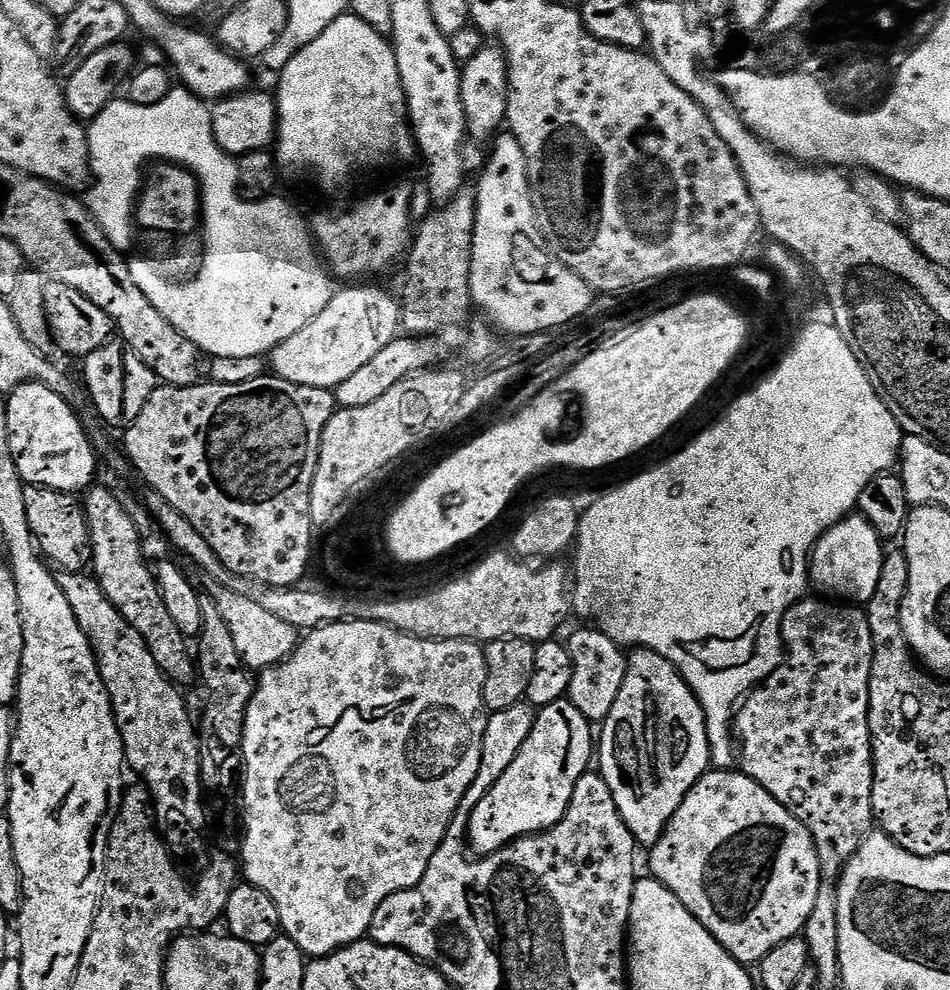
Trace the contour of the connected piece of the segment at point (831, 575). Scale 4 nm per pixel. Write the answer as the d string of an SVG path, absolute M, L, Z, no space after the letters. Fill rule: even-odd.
M859 514L850 515L845 520L839 520L812 549L811 587L817 588L821 597L836 602L867 605L868 600L874 598L874 590L878 590L878 577L882 574L885 555L885 545L868 519Z

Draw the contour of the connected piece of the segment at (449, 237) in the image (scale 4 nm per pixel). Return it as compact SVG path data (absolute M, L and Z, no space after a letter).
M465 186L460 189L460 193L456 195L455 200L451 201L447 206L440 206L437 212L432 212L424 221L419 221L418 227L414 232L412 246L406 257L406 265L408 269L404 272L404 296L402 295L402 328L409 336L426 336L439 337L440 332L444 332L447 328L452 328L455 324L460 324L468 316L468 311L473 311L472 302L472 275L470 274L470 266L472 265L472 247L474 246L474 234L476 233L476 188Z

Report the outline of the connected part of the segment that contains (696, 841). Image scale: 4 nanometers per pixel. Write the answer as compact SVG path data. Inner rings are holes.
M709 770L705 772L704 777L686 794L682 806L678 806L674 818L670 820L666 830L658 838L658 842L651 845L649 852L652 852L648 856L648 868L652 871L649 872L651 879L666 886L666 890L673 892L678 898L678 902L682 902L682 906L686 906L686 910L690 910L690 914L694 914L694 918L698 918L698 922L702 922L702 926L706 926L710 935L737 962L745 966L759 965L760 960L766 958L766 954L770 954L770 950L774 950L774 946L778 946L778 942L786 942L791 936L801 935L810 918L810 910L814 910L814 902L818 902L820 863L810 830L806 826L802 826L802 822L798 822L798 818L794 818L794 814L790 814L790 810L786 810L786 806L782 806L782 802L778 802L773 796L766 794L766 790L762 790L762 786L758 786L758 782L754 782L754 778L746 775L742 770Z

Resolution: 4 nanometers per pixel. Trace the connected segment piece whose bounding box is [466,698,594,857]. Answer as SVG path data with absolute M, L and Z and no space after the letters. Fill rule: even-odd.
M567 698L550 702L550 706L537 711L534 730L530 730L530 738L522 742L522 750L518 750L514 762L510 762L506 774L502 774L502 778L498 778L498 782L490 786L490 794L486 794L486 798L482 798L482 802L478 802L478 806L474 806L470 814L466 840L477 857L494 854L524 836L550 832L555 824L562 822L574 798L574 786L578 786L578 782L589 771L588 763L591 760L593 763L594 760L592 728L593 725L584 717L582 710L578 710L578 706L574 706Z

